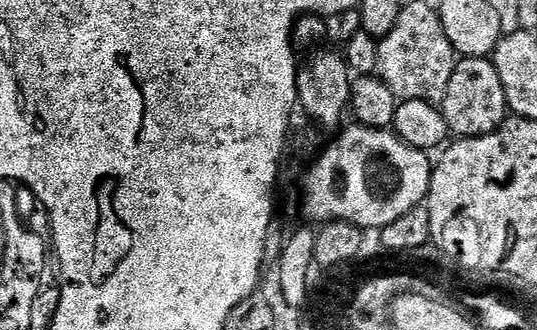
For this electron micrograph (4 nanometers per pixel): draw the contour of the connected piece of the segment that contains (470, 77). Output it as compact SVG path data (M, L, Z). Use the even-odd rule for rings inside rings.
M462 58L455 73L451 73L451 81L447 84L447 97L443 97L439 106L454 136L474 139L477 135L490 135L497 130L507 118L509 105L492 58Z

